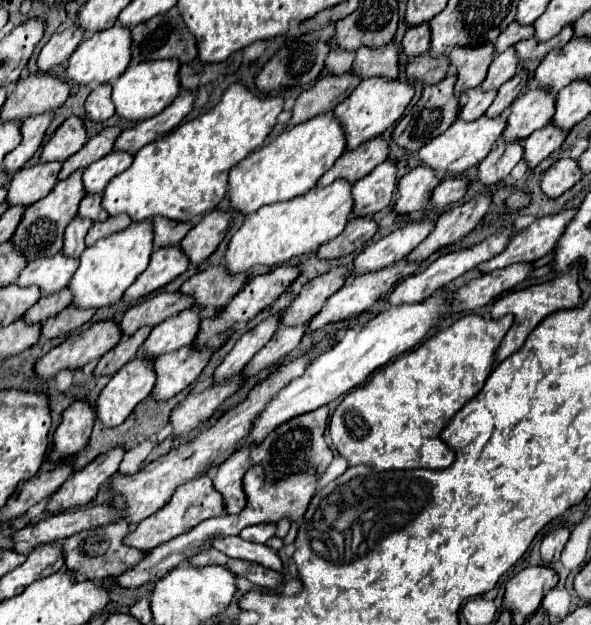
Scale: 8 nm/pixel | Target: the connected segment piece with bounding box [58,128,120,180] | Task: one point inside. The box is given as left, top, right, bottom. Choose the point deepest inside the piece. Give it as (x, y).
(97, 147)

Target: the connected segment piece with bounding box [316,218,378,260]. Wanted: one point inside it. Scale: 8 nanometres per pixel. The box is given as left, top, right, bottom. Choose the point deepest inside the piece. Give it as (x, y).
(358, 231)

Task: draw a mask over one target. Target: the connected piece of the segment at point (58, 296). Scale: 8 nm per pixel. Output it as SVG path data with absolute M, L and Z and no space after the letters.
M64 288L62 292L56 292L52 296L42 296L32 308L26 310L26 314L22 318L26 320L26 324L42 324L44 320L62 312L70 304L70 300L72 300L72 296L70 296L68 288Z

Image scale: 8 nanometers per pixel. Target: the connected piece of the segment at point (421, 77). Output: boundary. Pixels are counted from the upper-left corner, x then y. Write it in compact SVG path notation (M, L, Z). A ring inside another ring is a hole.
M422 54L414 60L410 60L406 66L406 78L412 82L420 82L424 86L438 84L446 74L448 74L448 58L446 56L440 56L434 60L428 54Z

